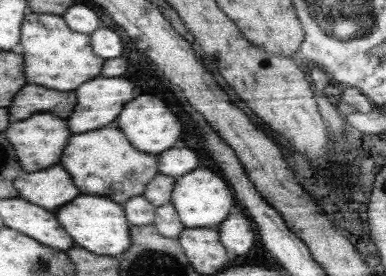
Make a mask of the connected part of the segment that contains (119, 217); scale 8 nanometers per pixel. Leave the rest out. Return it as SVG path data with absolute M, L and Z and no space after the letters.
M81 194L57 209L59 220L63 220L62 227L73 237L75 246L83 246L91 252L101 256L117 256L123 254L133 243L130 236L131 224L125 218L126 211L122 203L91 194Z

